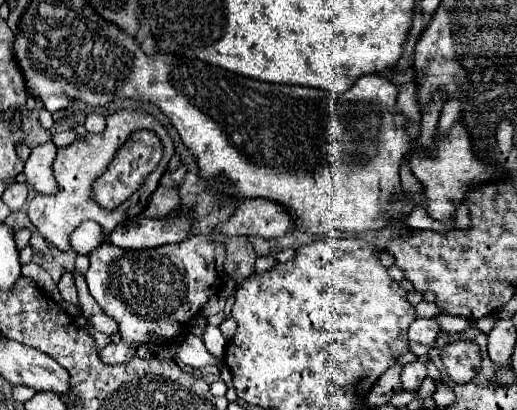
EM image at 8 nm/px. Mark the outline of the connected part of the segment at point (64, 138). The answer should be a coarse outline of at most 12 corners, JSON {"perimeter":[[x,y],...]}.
{"perimeter":[[74,132],[52,136],[56,148],[66,148],[76,140]]}

